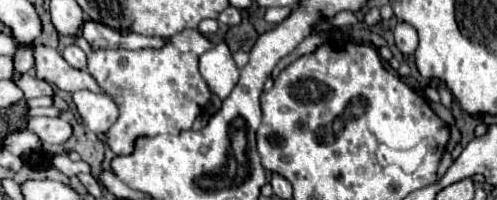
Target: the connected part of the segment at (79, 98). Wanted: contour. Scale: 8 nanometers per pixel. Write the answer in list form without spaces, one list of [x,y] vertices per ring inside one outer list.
[[[77,90],[73,92],[73,102],[77,106],[77,112],[83,124],[95,134],[105,134],[119,116],[115,102],[107,94],[95,94],[91,90]]]

